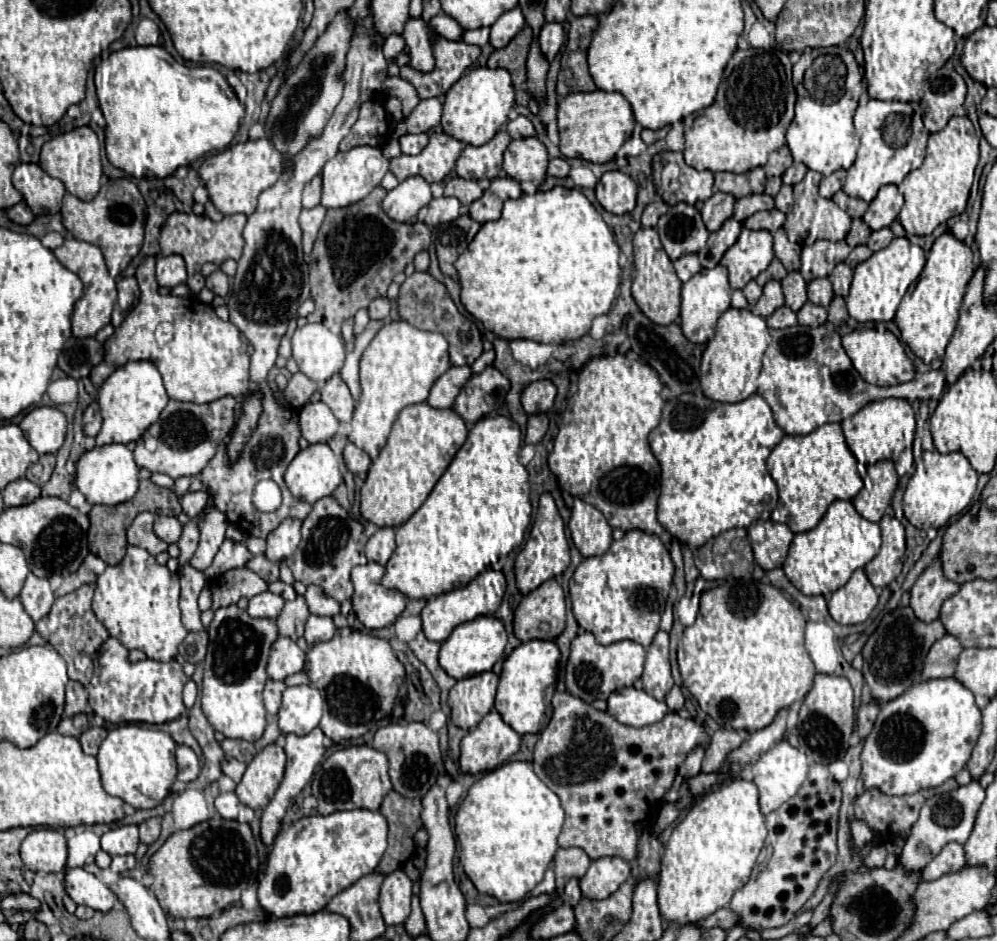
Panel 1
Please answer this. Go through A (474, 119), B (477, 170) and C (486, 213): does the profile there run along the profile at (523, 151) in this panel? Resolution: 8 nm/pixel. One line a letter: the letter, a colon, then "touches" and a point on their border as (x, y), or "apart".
A: apart
B: touches (502, 157)
C: touches (512, 177)

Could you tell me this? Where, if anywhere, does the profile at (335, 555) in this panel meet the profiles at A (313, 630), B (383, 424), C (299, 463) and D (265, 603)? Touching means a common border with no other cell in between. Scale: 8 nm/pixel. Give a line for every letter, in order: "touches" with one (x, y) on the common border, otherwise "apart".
A: apart
B: apart
C: touches (321, 498)
D: apart

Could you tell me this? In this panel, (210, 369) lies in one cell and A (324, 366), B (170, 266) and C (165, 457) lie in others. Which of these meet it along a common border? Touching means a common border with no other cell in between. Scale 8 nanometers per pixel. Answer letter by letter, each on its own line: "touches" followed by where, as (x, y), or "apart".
A: apart
B: touches (155, 275)
C: touches (205, 402)

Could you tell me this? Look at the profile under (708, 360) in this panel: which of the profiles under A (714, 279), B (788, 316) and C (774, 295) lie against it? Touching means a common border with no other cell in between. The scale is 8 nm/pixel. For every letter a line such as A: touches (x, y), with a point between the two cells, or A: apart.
A: touches (716, 325)
B: touches (767, 324)
C: touches (757, 313)

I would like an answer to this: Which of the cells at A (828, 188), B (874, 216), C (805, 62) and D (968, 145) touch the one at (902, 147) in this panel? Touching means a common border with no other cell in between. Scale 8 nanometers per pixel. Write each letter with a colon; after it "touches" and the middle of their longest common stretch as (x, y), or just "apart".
A: touches (845, 179)
B: touches (881, 187)
C: touches (856, 135)
D: touches (914, 168)

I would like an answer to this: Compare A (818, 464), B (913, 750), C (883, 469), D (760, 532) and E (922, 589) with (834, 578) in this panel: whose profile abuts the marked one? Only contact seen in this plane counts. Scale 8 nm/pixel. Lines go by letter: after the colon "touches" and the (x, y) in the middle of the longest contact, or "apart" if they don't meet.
A: touches (822, 516)
B: apart
C: touches (861, 514)
D: touches (787, 551)
E: apart

